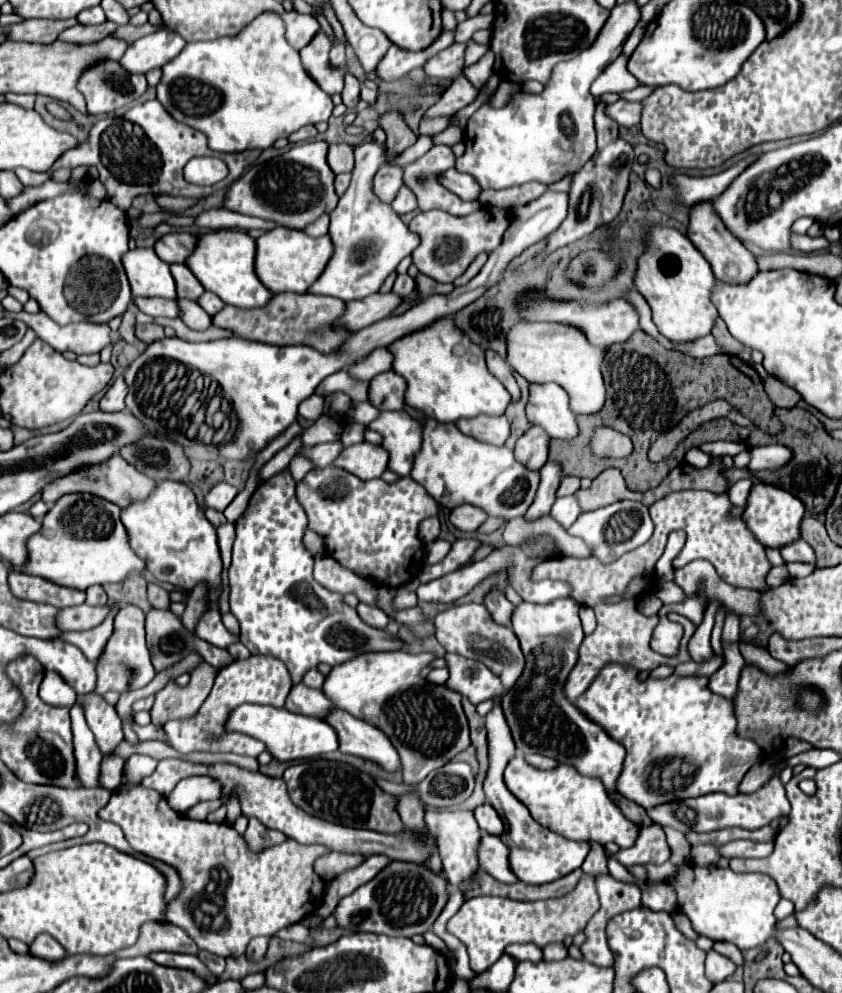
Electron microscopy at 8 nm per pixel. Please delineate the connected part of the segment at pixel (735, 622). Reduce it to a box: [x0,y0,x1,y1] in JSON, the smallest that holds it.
[722,612,740,643]

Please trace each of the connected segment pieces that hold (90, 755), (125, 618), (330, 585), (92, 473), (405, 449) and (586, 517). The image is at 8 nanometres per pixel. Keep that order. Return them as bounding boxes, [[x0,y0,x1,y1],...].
[[70,704,101,787],[95,605,155,695],[313,555,377,605],[41,453,155,507],[369,411,421,477],[567,501,653,561]]

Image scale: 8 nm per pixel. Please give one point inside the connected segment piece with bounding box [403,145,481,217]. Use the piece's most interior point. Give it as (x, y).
(422, 177)

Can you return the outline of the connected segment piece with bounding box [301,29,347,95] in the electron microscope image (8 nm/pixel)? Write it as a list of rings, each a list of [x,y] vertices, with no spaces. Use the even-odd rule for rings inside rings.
[[[321,29],[313,37],[313,41],[301,49],[301,61],[309,71],[309,75],[321,85],[321,89],[325,89],[327,95],[337,95],[343,89],[343,77],[345,77],[347,65],[331,67],[329,51],[331,51],[331,39]]]

